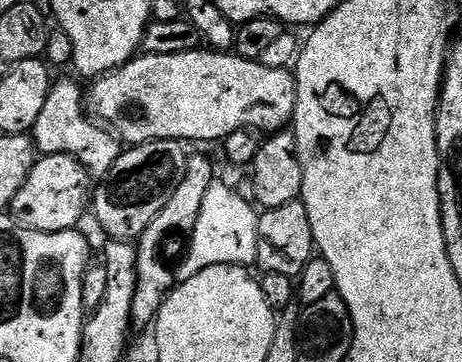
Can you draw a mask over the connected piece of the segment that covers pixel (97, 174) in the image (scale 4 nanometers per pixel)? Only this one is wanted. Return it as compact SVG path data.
M63 77L52 84L49 99L45 99L45 107L41 107L41 115L37 118L33 130L35 148L43 155L64 153L76 157L92 178L102 179L107 176L113 163L117 163L121 142L114 132L108 131L102 124L92 120L85 104L85 89L78 85L80 84L78 80L75 81Z

